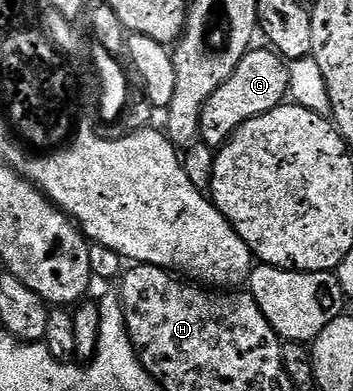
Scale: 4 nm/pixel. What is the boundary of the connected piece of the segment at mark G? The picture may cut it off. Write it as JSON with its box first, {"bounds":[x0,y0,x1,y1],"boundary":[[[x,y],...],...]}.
{"bounds":[199,46,289,149],"boundary":[[[268,46],[259,47],[246,53],[235,73],[219,85],[203,107],[199,139],[212,149],[220,149],[247,121],[286,102],[289,95],[289,63]]]}

